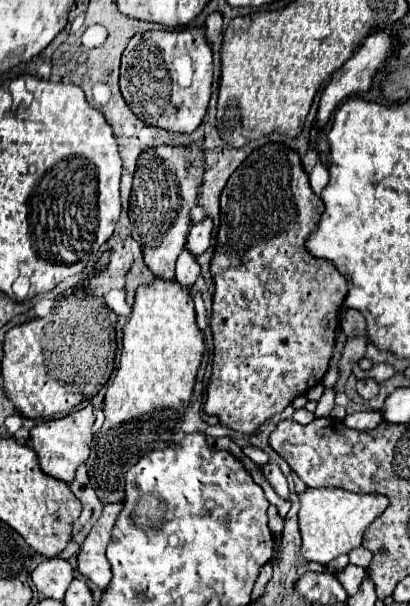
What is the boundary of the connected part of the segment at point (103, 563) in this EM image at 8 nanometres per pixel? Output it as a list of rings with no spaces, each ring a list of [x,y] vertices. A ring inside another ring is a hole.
[[[106,504],[102,516],[98,518],[92,532],[86,536],[78,554],[78,570],[86,578],[90,578],[100,590],[106,590],[112,580],[106,548],[110,544],[112,528],[120,512],[122,512],[122,504]]]

